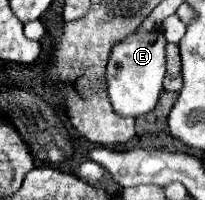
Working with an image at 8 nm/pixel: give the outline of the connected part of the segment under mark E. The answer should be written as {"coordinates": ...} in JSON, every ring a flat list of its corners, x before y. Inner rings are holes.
{"coordinates":[[134,31,116,47,112,47,108,65,106,65,106,83,108,83,108,97,118,115,138,117,144,113,150,113,156,103,158,95,162,91,162,79,166,73,166,37,162,31]]}

